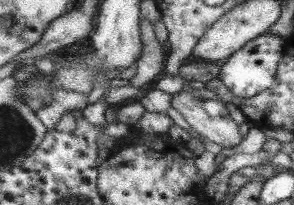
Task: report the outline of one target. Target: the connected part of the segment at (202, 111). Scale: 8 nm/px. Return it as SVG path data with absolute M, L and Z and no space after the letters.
M206 87L175 93L170 105L193 131L227 150L235 147L242 137L225 106L216 93Z

